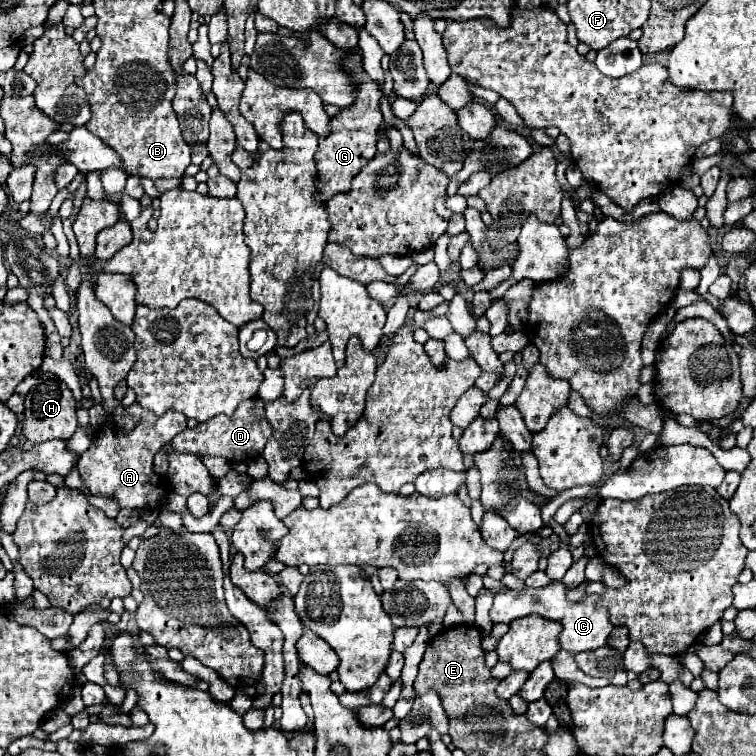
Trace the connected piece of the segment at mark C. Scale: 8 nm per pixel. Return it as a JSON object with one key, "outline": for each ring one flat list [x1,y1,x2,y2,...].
{"outline":[[553,582,545,588,525,588,521,592,507,590,507,592,495,594,495,602,491,608,491,620,493,620,493,624,499,624,499,622,511,624,517,618,523,618,529,614,539,614,539,616,543,616,547,620,555,620,563,626,563,630,559,634,559,642,561,642,561,648,571,654,605,646,605,640,613,628,611,628,611,622,607,622,607,612,603,612,603,608,595,608,595,594,587,596,579,602,569,602,565,594,567,594,567,586,561,582]]}

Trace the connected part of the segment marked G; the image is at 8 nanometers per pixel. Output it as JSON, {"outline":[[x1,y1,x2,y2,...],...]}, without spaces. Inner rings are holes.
{"outline":[[349,52,343,60,343,68,347,70,349,76,355,76,359,82,359,92,353,108,343,108,339,116,331,118,331,132,327,140,319,140,319,148,315,154,317,162,317,200,323,204,329,198,333,198,339,192,349,192,351,190,351,180,367,166,369,160,377,154,375,144,377,144,377,130,379,124,383,122,381,110,379,110,379,98,381,90,379,86,367,76,361,64,361,54,359,52]]}

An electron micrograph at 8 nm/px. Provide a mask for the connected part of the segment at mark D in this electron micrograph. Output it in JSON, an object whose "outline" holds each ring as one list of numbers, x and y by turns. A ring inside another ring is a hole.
{"outline":[[251,398,239,404,231,416,215,416,195,428,185,428,171,440,177,452,189,452,197,456,221,456,227,462,245,462,261,456,267,440,271,436,271,426,265,418,265,402,261,398]]}

